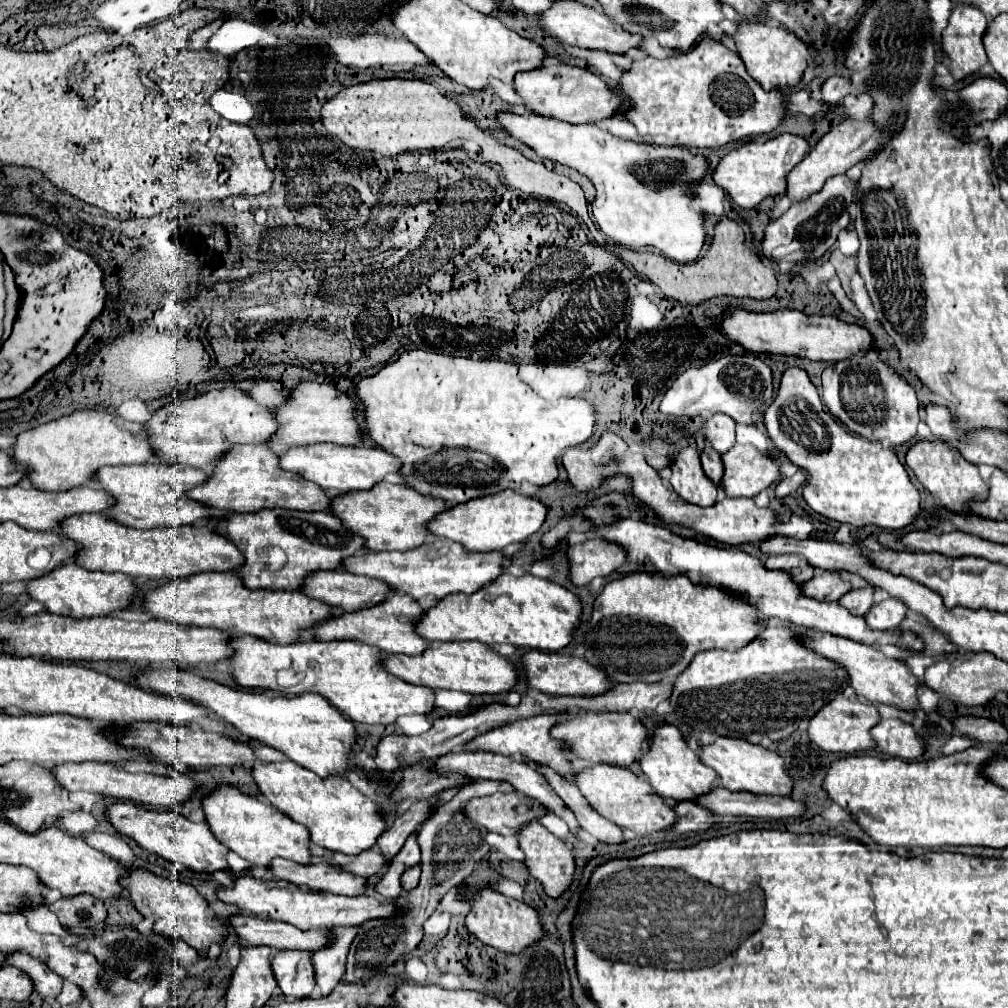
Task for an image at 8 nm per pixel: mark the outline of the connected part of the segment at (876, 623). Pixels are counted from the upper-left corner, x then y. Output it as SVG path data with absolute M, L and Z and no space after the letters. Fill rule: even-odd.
M886 599L878 605L872 605L872 609L864 615L864 619L870 629L890 631L900 625L906 613L908 613L908 607L904 607L904 603L900 603L898 599Z

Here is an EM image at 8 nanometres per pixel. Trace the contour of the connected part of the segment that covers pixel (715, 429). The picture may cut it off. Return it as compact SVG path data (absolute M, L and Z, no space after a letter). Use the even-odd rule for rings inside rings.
M716 413L704 423L702 435L712 443L712 447L718 453L724 453L734 445L734 425L736 423L732 417L724 413Z

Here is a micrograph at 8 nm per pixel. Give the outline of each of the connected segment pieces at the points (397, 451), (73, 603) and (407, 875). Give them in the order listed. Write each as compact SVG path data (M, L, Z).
M422 349L404 351L394 363L384 365L376 375L362 377L354 385L352 393L364 409L364 425L366 425L368 437L384 451L390 451L390 455L394 455L400 461L400 477L406 481L406 485L426 497L442 499L444 503L448 503L448 507L464 503L474 497L480 497L480 495L496 493L500 489L518 489L524 483L532 483L538 487L552 483L558 477L558 459L562 457L564 447L584 443L594 431L592 429L594 427L594 409L588 401L578 399L578 397L560 397L556 401L548 401L548 399L536 395L524 381L520 381L516 363L504 363L504 361L486 361L486 359L474 361L474 359L466 359L466 357L438 355L438 353L430 353L430 351L422 351Z
M64 563L54 571L26 581L26 593L30 599L40 601L46 611L70 615L70 617L104 617L112 611L126 609L132 601L136 591L134 581L122 573L100 573L100 571L86 571L76 563Z
M414 865L410 869L406 869L400 877L400 883L402 883L402 889L404 891L410 891L418 885L418 879L420 879L420 865Z

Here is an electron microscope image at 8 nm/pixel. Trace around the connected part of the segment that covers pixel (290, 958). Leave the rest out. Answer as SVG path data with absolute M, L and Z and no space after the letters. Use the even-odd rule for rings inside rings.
M278 951L272 959L272 971L288 999L308 997L316 985L312 951Z

